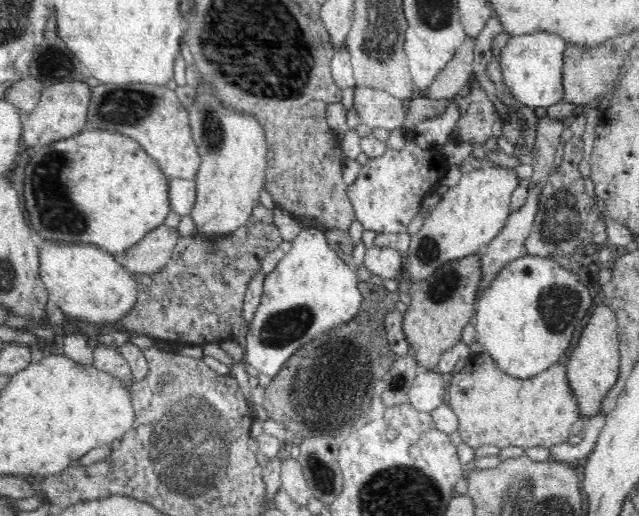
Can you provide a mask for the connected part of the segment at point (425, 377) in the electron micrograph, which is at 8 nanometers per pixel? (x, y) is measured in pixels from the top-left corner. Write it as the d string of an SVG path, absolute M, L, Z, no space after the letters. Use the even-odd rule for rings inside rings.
M422 369L409 390L409 403L417 410L430 413L446 404L447 377L435 370Z

